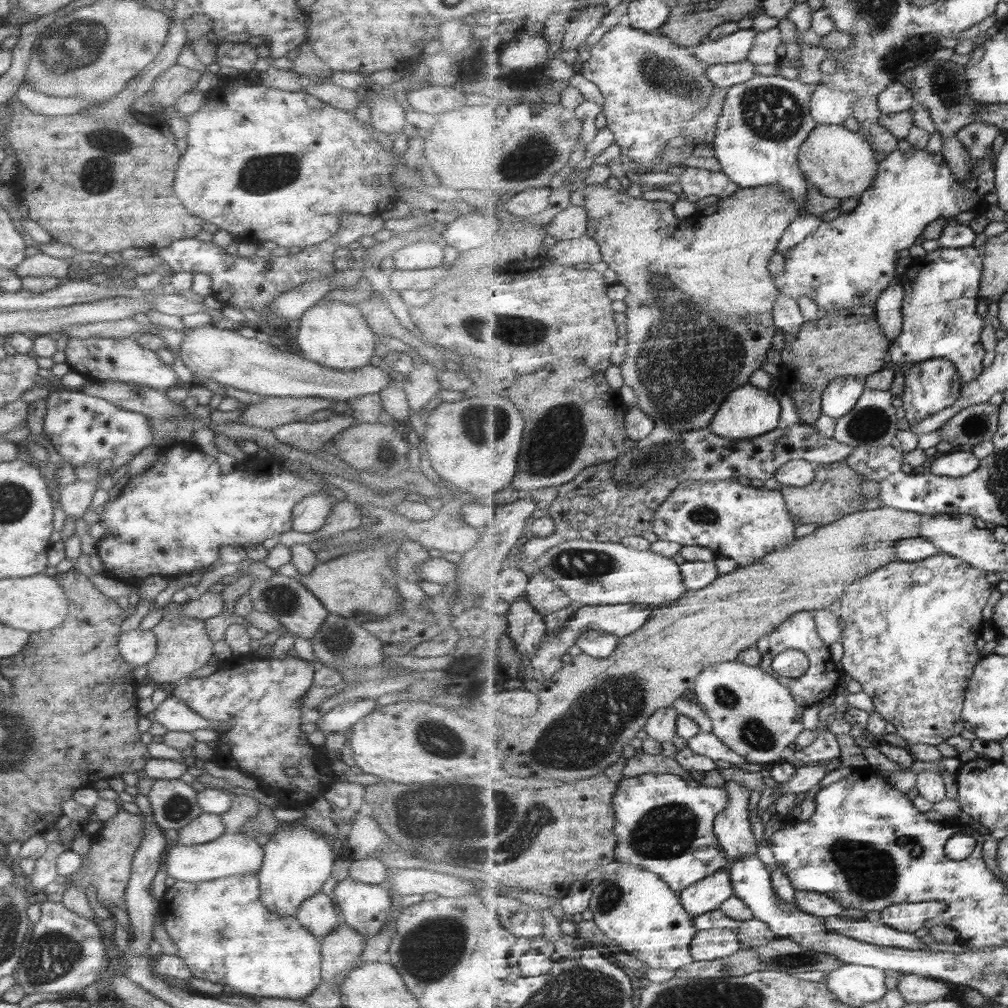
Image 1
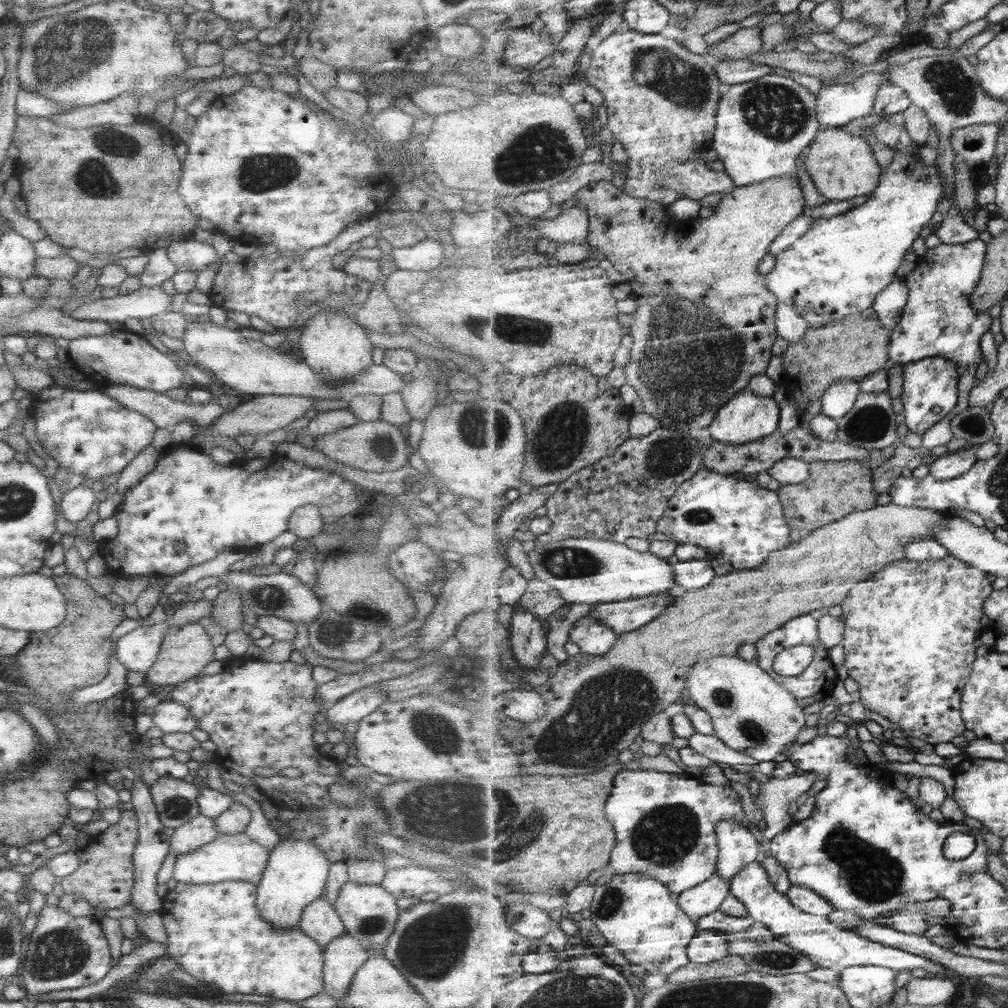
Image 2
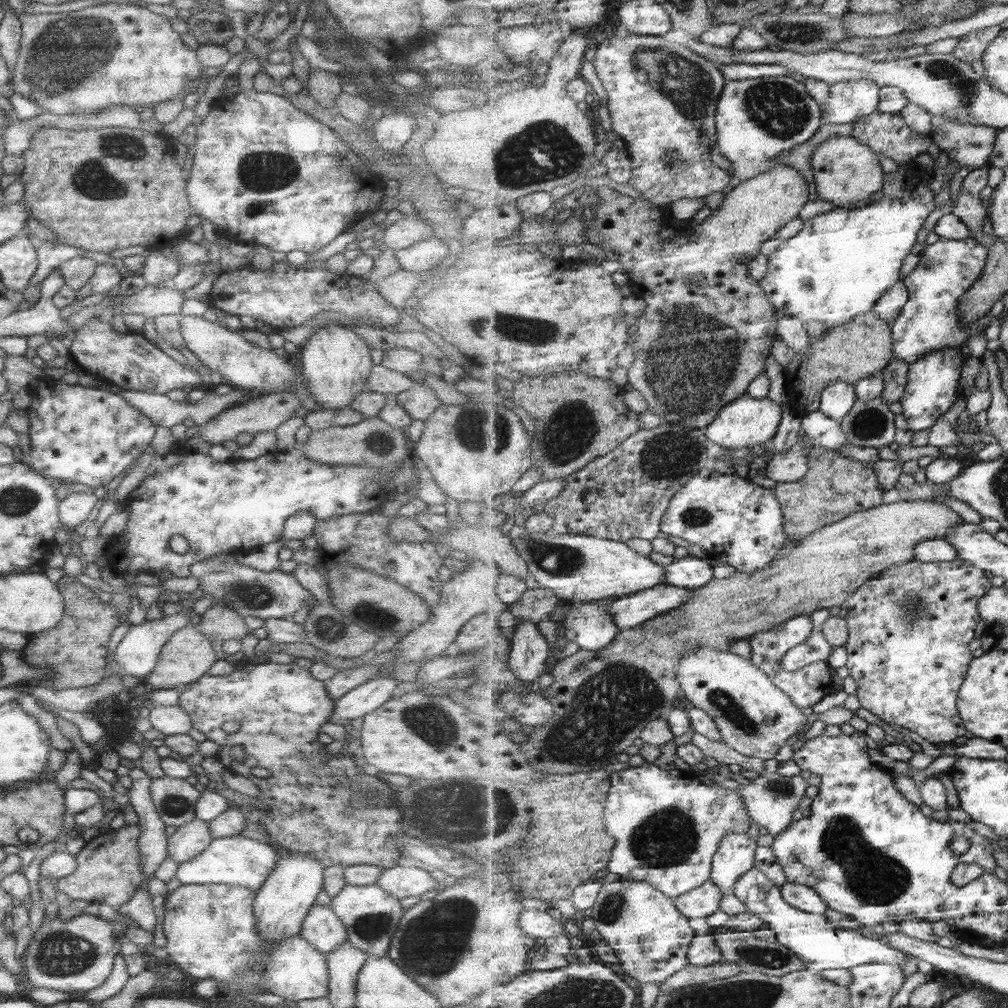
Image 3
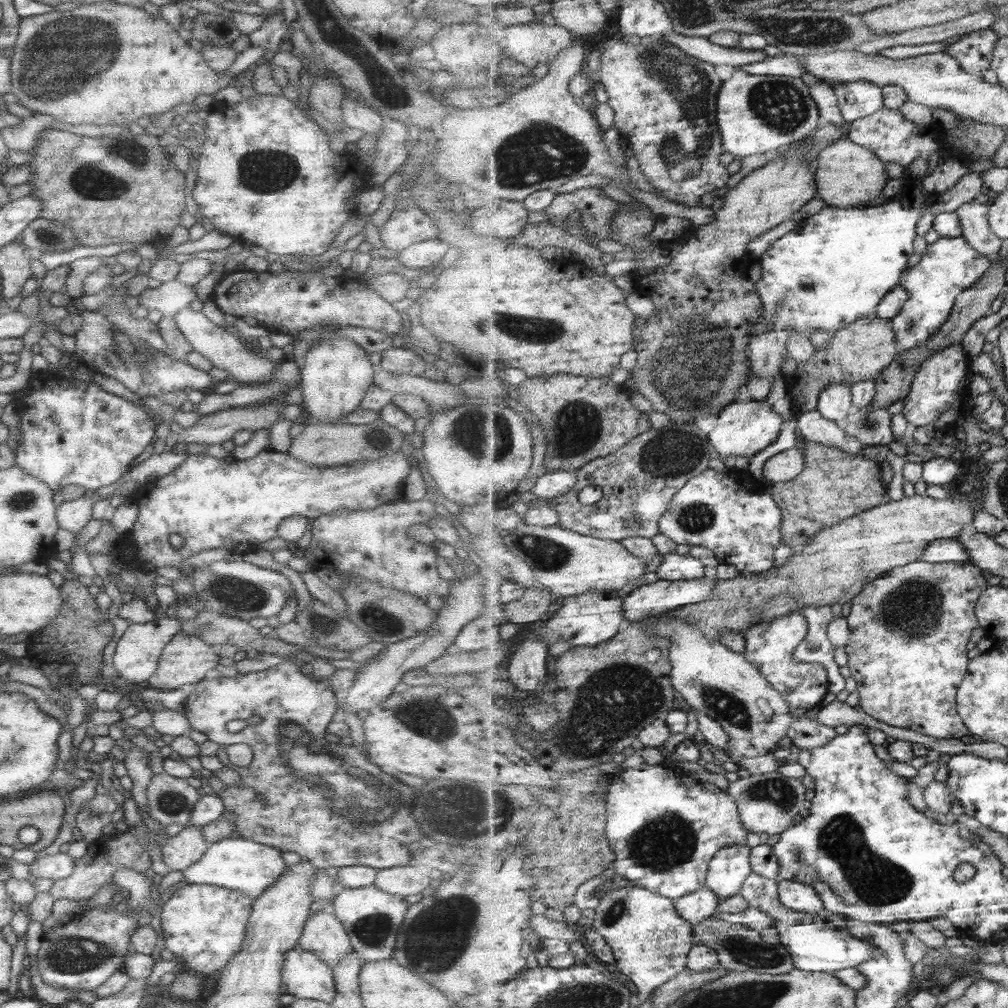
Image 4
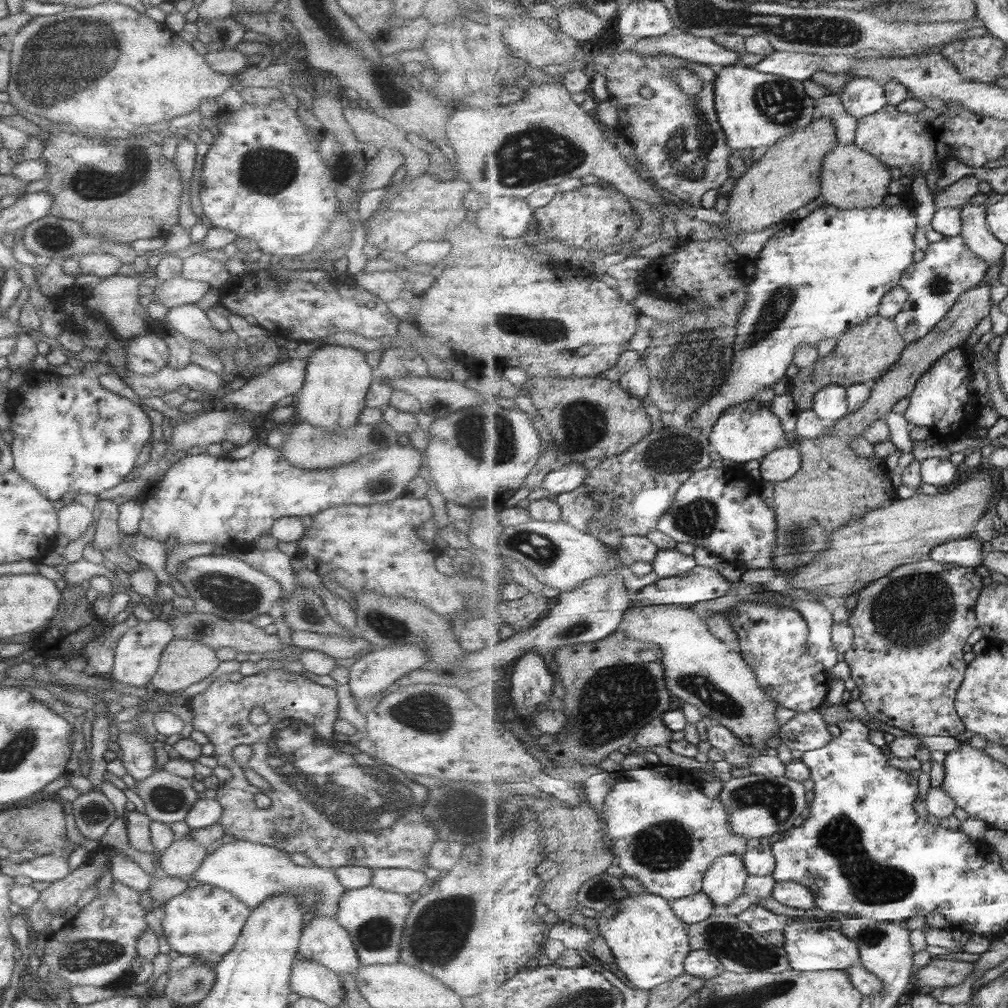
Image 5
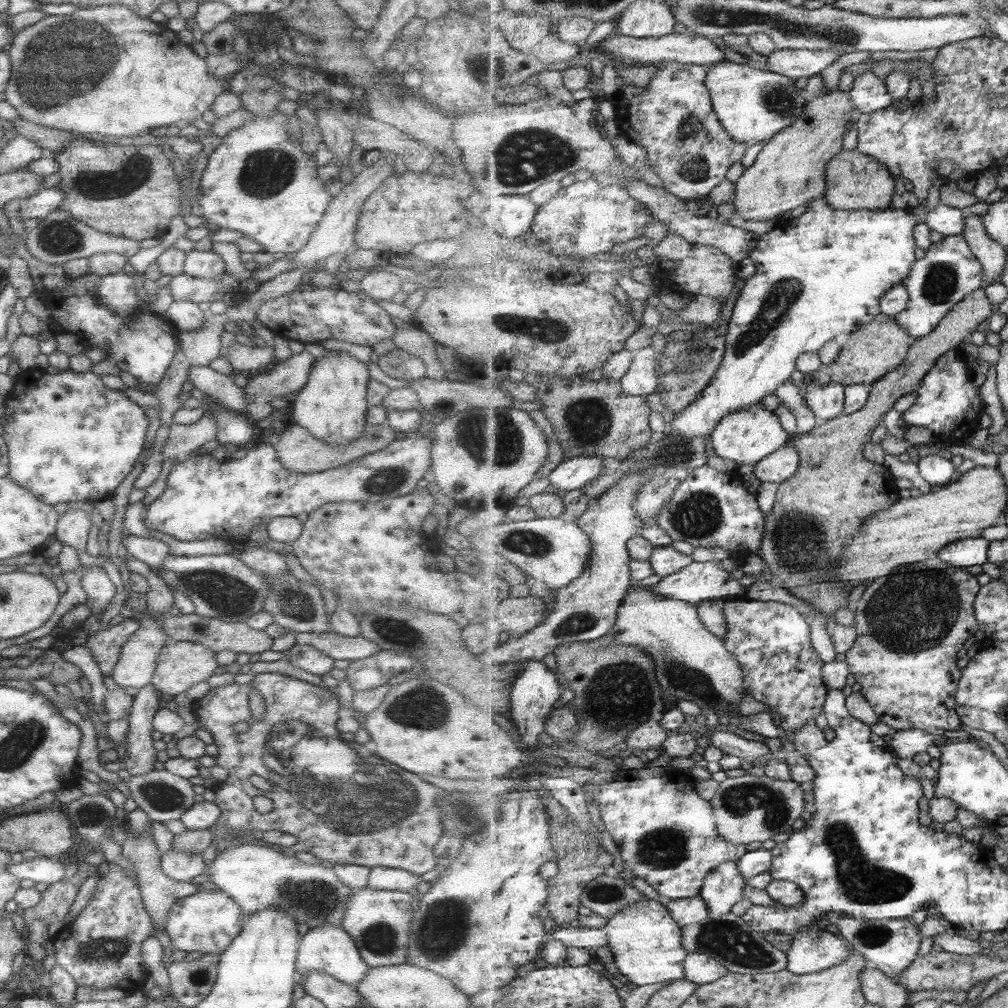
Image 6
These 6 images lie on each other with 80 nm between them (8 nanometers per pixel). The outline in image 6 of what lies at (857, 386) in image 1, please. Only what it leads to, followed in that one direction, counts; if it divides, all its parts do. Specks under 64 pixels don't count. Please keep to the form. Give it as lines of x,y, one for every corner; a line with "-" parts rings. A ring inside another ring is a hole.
809,383
804,399
816,414
819,424
823,424
843,414
846,406
846,385

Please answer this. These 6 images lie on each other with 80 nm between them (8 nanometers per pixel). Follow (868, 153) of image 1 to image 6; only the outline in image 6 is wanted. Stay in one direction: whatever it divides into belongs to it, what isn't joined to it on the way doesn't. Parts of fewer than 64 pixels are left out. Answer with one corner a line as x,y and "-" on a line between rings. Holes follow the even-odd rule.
845,150
834,156
826,168
827,190
825,198
834,209
851,211
885,210
891,207
897,177
887,165
874,156
858,150

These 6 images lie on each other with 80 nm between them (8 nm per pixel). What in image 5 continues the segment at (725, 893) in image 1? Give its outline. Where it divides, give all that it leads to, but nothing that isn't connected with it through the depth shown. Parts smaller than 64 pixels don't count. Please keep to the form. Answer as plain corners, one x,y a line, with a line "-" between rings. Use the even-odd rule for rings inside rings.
703,891
687,898
670,901
670,903
674,913
689,925
703,922
718,911
711,897

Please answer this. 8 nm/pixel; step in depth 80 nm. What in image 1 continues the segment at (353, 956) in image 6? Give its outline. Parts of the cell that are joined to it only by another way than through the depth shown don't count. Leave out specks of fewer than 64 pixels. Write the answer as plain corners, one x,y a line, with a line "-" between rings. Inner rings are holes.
321,892
304,900
293,917
305,931
317,937
317,941
321,941
321,937
325,937
327,933
335,931
340,923
335,905

